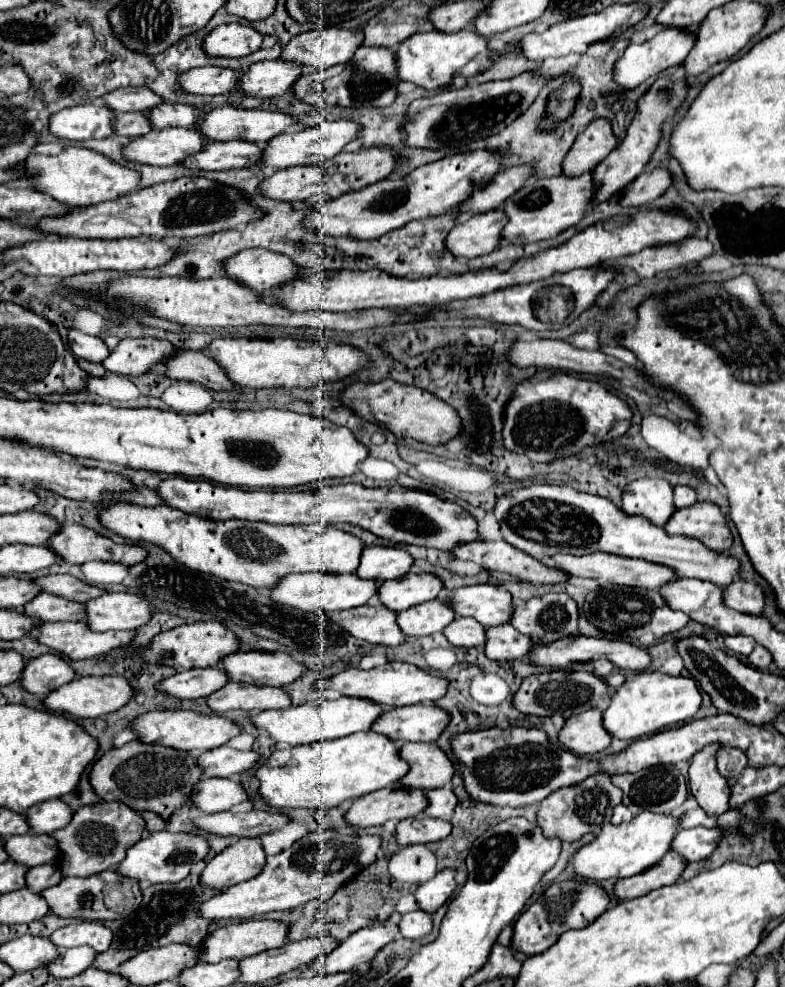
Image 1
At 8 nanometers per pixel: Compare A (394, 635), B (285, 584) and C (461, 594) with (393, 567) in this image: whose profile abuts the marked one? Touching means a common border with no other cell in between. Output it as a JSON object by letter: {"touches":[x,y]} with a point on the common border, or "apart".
{"A":"apart","B":{"touches":[366,578]},"C":"apart"}

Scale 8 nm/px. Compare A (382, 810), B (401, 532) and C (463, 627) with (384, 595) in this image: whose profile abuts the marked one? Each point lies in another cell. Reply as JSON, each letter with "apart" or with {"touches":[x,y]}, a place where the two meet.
{"A":"apart","B":"apart","C":"apart"}

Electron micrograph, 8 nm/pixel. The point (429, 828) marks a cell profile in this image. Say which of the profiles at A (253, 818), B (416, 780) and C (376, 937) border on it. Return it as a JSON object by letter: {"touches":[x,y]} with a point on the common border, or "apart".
{"A":"apart","B":"apart","C":"apart"}

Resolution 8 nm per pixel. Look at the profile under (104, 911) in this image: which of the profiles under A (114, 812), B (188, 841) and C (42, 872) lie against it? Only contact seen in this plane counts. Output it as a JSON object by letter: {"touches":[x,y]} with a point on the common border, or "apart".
{"A":{"touches":[90,875]},"B":{"touches":[126,876]},"C":{"touches":[53,885]}}

